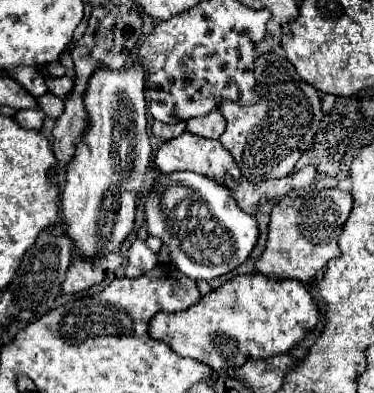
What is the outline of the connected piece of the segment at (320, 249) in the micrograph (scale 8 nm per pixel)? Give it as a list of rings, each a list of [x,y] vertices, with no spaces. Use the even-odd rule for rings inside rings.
[[[338,189],[304,191],[280,199],[270,213],[266,249],[256,261],[256,269],[266,277],[288,277],[302,283],[310,281],[330,259],[340,255],[338,237],[350,209],[352,195]]]

